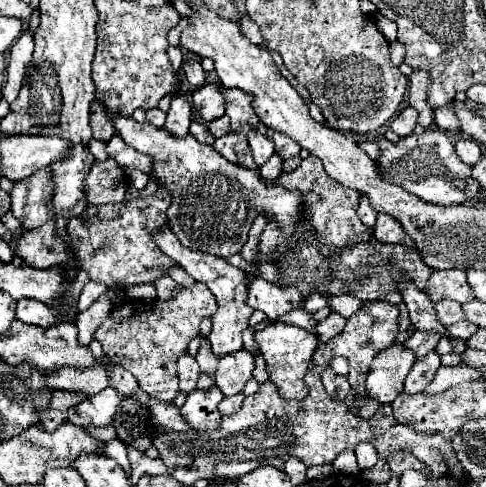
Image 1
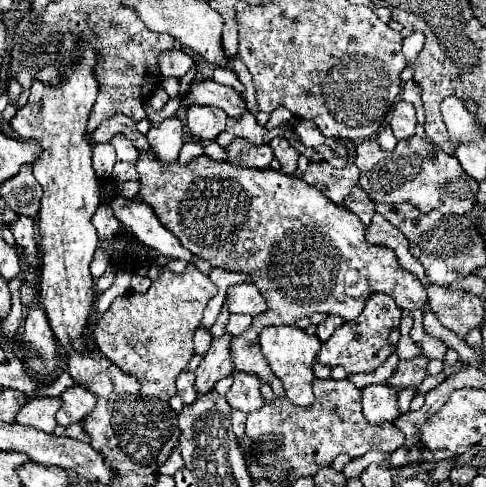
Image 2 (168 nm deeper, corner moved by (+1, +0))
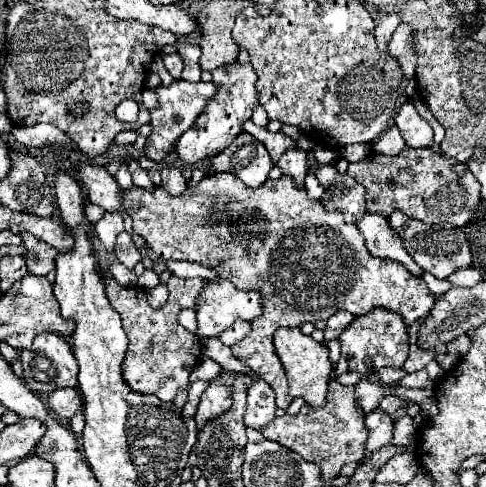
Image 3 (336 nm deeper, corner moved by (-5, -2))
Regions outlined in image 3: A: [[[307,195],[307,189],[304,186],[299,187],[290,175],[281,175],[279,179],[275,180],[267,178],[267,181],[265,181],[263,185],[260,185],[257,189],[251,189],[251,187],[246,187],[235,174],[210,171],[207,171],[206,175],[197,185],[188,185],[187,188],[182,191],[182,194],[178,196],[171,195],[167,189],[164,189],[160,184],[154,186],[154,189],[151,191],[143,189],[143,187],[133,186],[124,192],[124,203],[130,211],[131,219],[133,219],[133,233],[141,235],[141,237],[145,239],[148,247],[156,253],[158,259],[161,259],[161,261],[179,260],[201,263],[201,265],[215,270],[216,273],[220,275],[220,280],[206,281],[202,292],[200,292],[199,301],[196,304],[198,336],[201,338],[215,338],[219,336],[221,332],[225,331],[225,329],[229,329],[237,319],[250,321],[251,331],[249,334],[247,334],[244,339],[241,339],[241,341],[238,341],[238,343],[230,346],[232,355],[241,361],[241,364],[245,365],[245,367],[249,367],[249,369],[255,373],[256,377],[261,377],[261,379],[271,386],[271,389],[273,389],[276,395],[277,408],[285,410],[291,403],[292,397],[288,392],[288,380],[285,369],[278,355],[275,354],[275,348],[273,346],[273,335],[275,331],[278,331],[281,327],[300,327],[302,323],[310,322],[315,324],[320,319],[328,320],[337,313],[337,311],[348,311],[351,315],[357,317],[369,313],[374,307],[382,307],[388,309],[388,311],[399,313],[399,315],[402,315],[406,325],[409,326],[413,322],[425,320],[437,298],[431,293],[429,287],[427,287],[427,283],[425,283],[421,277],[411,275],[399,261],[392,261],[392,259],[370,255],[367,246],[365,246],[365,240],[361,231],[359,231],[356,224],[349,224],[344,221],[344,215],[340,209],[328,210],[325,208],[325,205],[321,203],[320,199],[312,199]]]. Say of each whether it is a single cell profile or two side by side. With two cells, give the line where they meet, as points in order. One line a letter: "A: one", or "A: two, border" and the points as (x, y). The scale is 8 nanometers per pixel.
A: two, border (220, 279), (228, 279), (239, 288), (255, 290), (259, 294), (261, 313), (250, 321)

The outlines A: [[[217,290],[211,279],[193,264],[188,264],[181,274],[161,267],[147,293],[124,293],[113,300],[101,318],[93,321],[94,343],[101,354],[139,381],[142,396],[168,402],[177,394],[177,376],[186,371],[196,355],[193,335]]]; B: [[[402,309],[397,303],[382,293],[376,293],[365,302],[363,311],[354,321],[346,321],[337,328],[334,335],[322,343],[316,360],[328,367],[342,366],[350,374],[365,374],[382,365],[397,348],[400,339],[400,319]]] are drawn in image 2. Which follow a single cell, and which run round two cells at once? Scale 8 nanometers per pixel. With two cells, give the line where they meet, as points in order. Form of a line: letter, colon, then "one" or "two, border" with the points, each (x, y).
A: one
B: one

